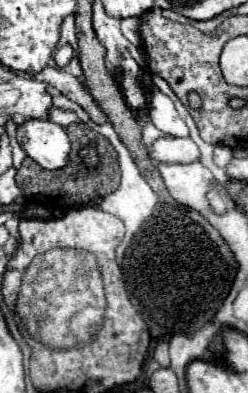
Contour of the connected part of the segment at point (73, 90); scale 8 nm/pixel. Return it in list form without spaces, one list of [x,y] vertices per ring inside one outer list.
[[[45,68],[45,70],[41,70],[39,74],[33,74],[31,78],[55,86],[63,96],[67,96],[69,100],[73,100],[75,104],[79,104],[79,106],[89,114],[89,118],[91,118],[95,124],[105,124],[105,122],[107,122],[107,116],[105,116],[103,110],[95,104],[95,100],[91,98],[91,94],[87,92],[85,84],[83,84],[79,78],[75,78],[75,76],[67,74],[67,72],[55,70],[55,68]]]

